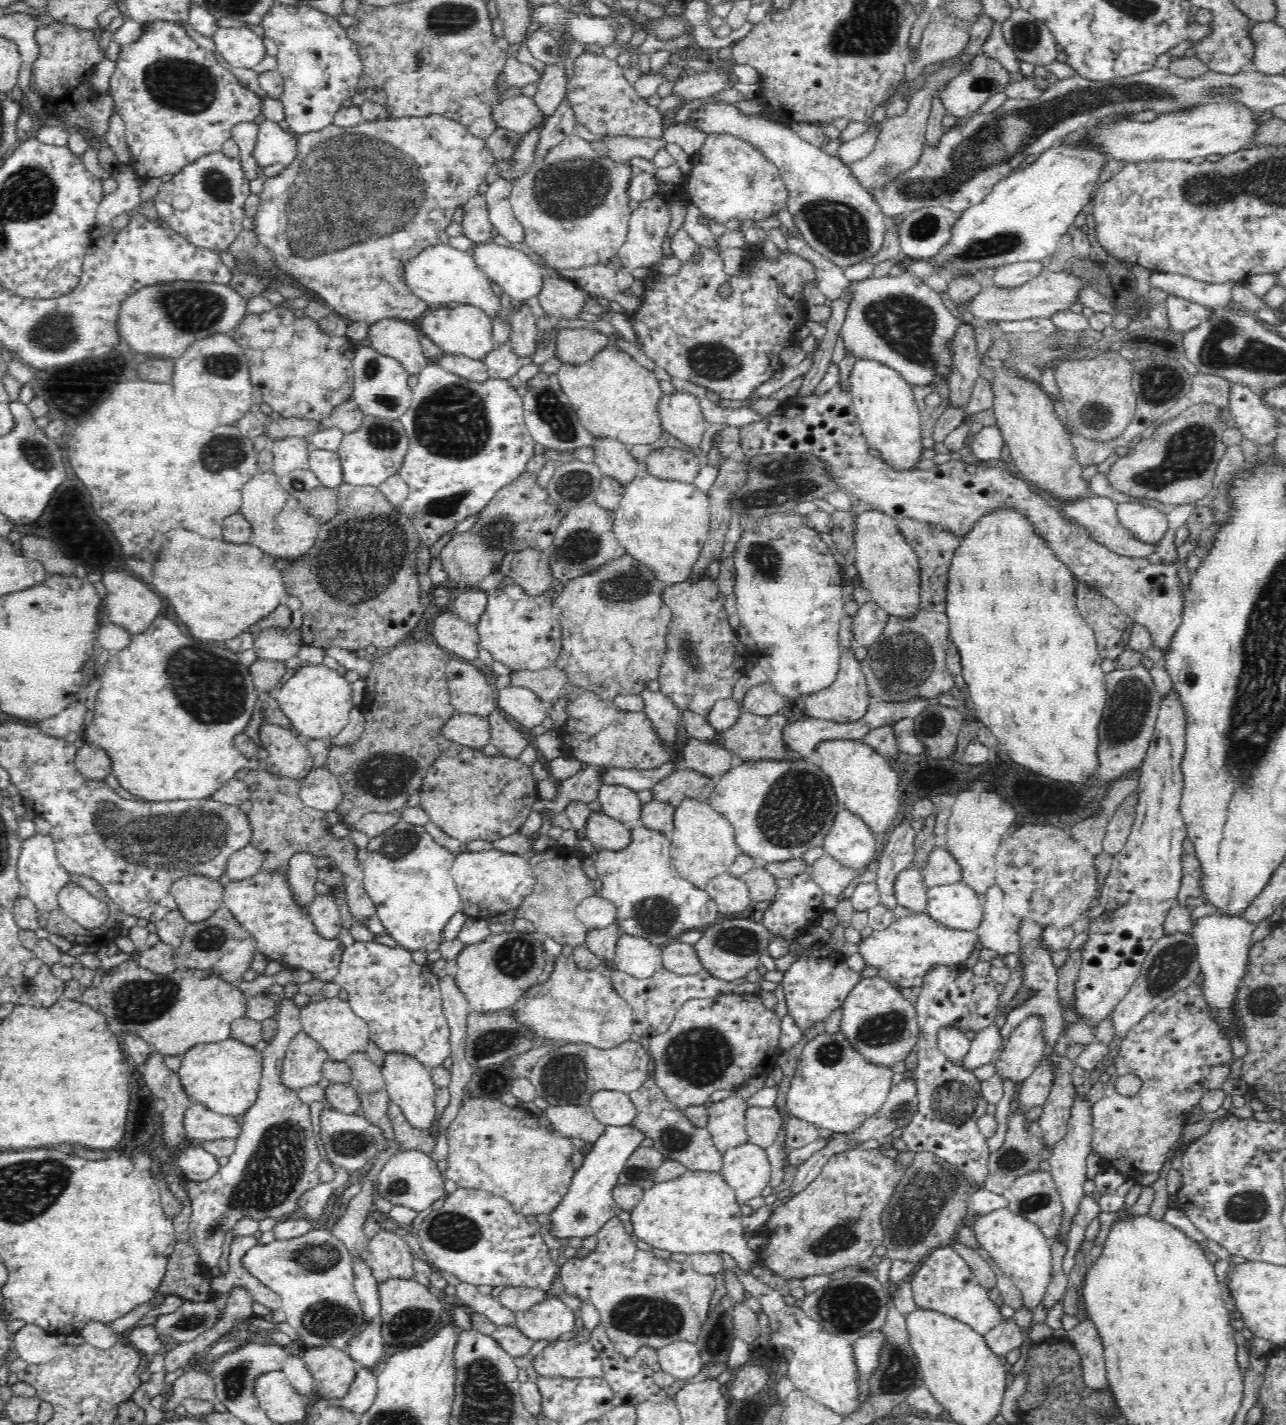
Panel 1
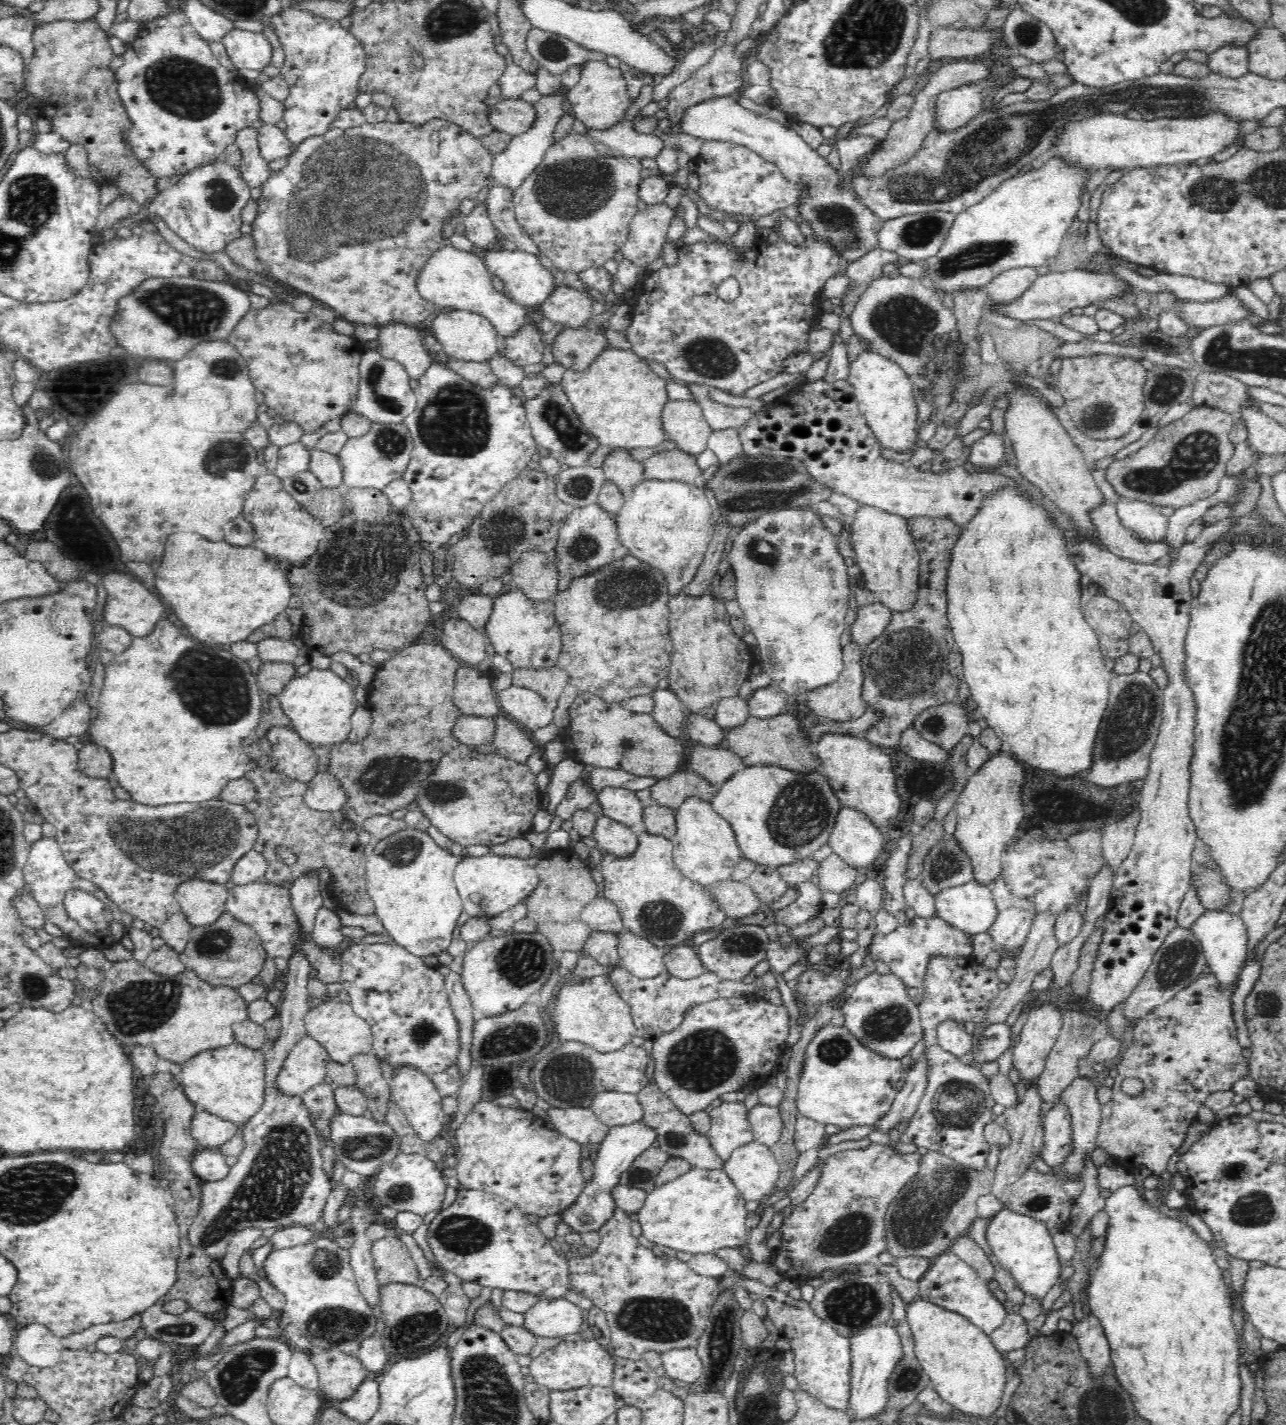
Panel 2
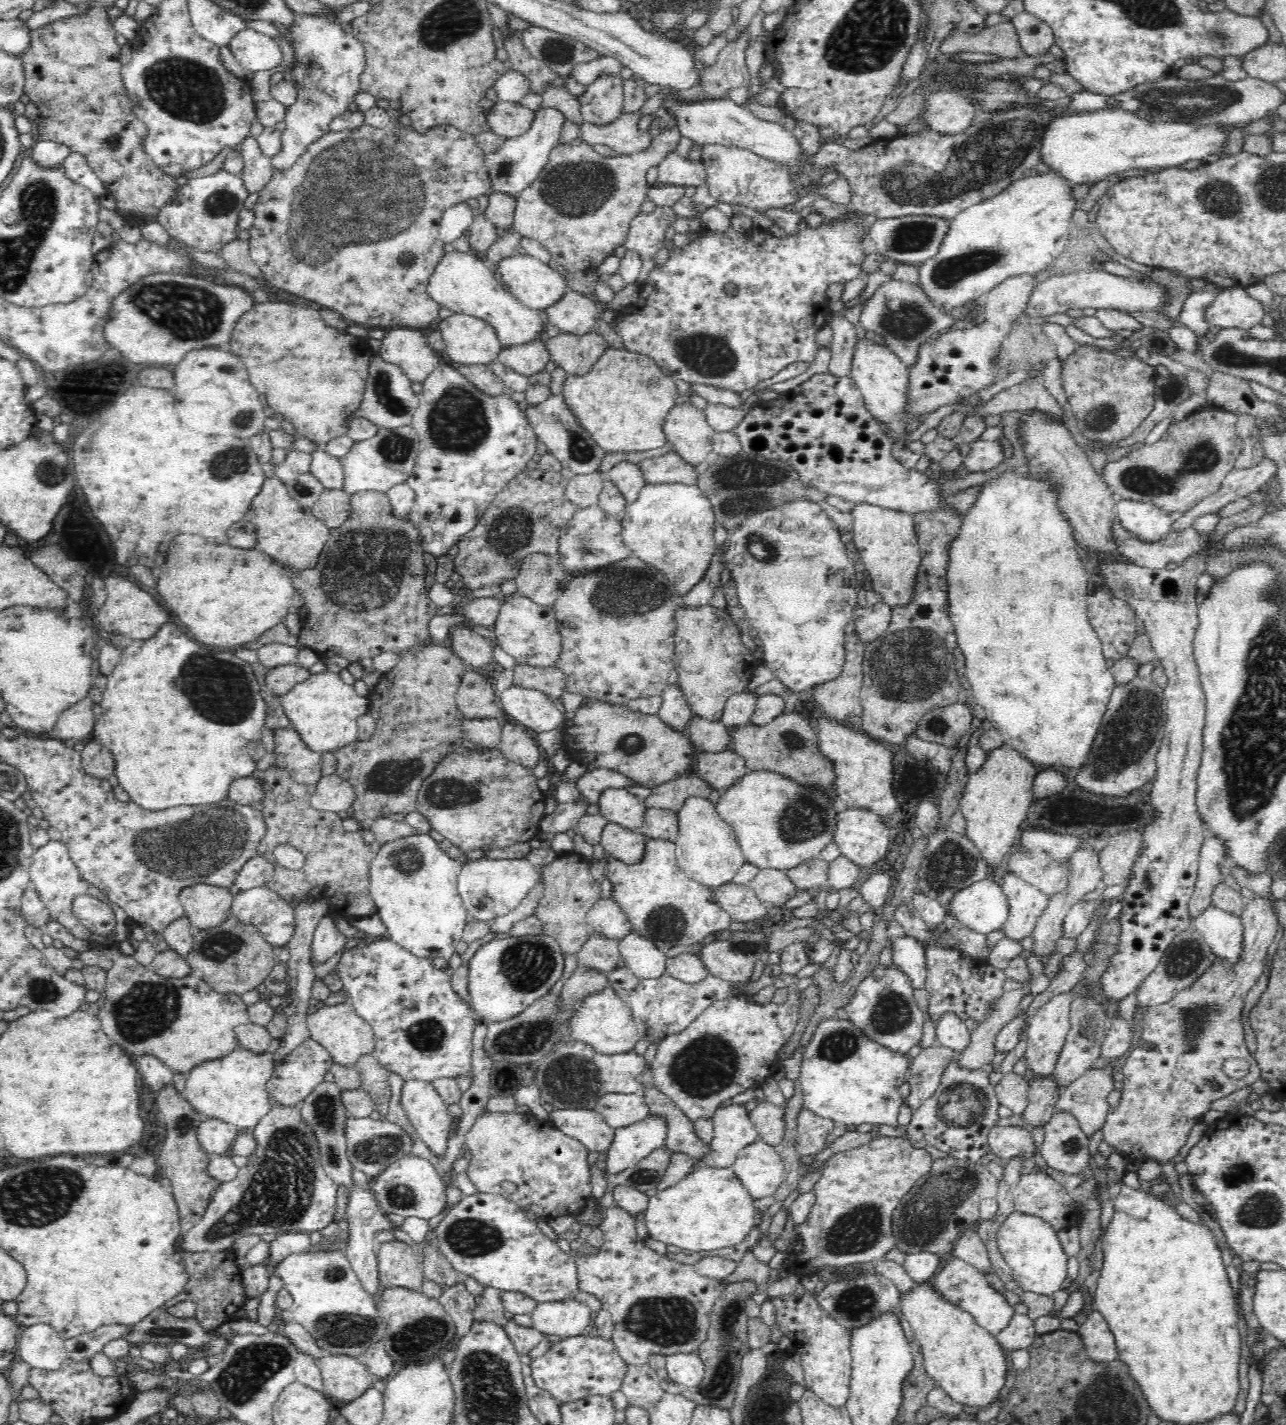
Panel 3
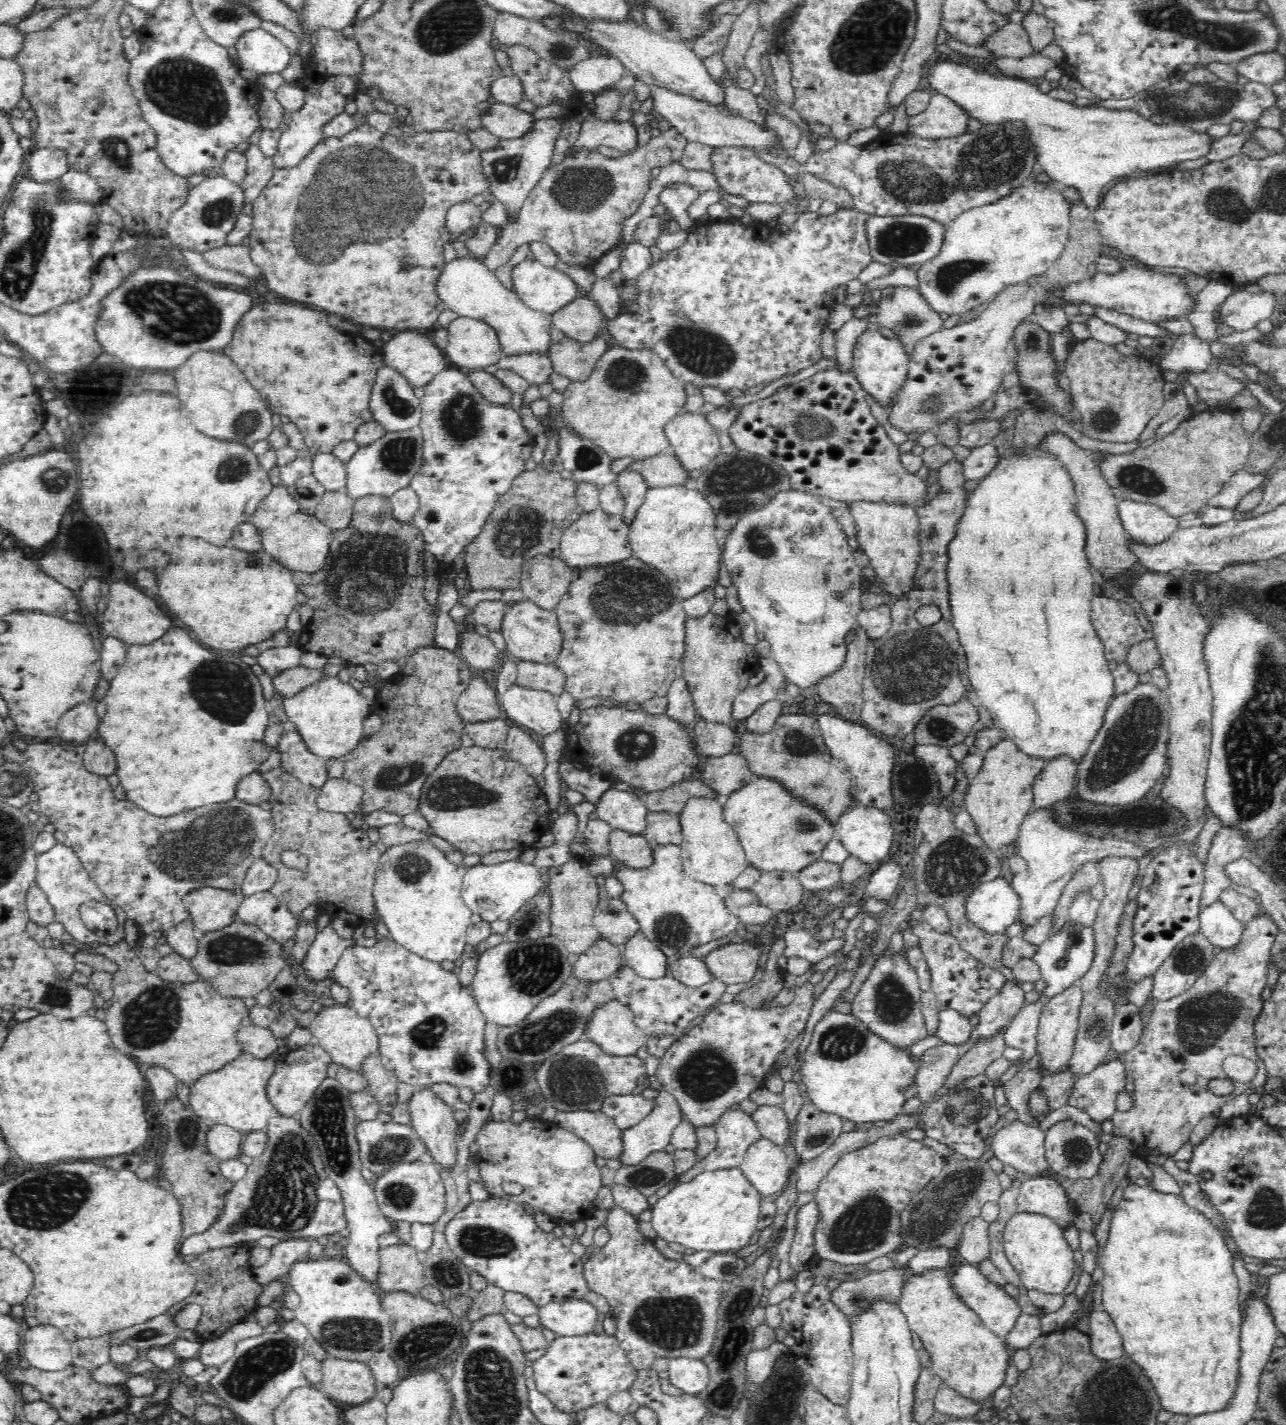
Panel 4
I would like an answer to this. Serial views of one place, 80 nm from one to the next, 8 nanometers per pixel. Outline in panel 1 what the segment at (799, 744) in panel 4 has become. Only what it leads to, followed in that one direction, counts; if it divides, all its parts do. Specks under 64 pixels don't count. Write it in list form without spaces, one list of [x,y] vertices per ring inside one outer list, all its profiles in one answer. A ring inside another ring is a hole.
[[[743,710],[737,718],[731,728],[720,732],[723,746],[737,760],[796,759],[782,745],[782,728],[788,718],[779,712],[762,716]]]

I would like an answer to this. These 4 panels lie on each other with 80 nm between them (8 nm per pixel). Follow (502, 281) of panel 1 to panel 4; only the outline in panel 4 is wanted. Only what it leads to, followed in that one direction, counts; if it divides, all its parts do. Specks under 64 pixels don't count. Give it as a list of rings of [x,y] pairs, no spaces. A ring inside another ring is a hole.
[[[529,258],[510,270],[512,288],[528,308],[547,315],[579,296],[579,281],[555,267]]]

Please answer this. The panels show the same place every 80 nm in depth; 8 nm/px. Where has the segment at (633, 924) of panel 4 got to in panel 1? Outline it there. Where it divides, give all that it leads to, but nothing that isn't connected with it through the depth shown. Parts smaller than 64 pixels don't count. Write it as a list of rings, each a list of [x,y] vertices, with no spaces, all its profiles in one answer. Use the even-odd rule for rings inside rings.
[[[598,894],[583,898],[575,908],[577,919],[590,929],[604,928],[616,922],[615,906]]]

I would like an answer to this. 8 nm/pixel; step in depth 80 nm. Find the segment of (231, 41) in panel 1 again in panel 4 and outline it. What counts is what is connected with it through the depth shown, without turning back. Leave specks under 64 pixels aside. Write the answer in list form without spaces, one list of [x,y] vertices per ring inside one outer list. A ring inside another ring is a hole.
[[[262,28],[247,30],[234,43],[239,64],[259,74],[281,72],[290,64],[290,52],[278,38]]]

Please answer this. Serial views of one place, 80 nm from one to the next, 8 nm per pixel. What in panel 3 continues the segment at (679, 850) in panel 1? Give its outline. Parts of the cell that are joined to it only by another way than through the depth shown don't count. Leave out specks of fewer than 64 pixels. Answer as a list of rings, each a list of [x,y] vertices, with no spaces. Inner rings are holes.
[[[692,796],[677,812],[678,834],[675,838],[675,857],[680,870],[693,881],[712,889],[730,882],[747,862],[734,834],[734,829],[718,813],[714,803]]]

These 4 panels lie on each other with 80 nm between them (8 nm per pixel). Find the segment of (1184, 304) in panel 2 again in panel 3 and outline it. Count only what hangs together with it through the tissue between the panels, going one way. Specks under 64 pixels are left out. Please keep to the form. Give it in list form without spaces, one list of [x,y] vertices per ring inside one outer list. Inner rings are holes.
[[[1241,287],[1222,289],[1204,308],[1204,322],[1212,327],[1246,328],[1260,325],[1267,315],[1262,302]]]

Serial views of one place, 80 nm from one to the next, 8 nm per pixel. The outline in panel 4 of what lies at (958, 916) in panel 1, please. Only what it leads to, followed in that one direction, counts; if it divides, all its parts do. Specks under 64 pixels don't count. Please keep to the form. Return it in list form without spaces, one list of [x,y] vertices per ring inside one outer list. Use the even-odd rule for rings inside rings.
[[[998,876],[967,893],[963,914],[982,932],[998,935],[1015,922],[1018,905],[1018,895],[1012,892],[1006,879]]]

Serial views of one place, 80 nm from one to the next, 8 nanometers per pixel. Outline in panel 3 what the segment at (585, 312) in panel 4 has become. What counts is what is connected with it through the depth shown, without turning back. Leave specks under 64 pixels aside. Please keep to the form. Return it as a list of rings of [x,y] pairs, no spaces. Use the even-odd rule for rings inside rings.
[[[572,289],[564,291],[545,309],[550,324],[576,335],[591,331],[600,315],[599,304],[592,296]]]

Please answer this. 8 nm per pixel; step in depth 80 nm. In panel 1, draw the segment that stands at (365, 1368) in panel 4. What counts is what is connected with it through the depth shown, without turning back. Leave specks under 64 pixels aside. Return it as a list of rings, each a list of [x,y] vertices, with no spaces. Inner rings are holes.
[[[325,1346],[298,1350],[314,1379],[314,1396],[341,1399],[348,1392],[357,1364],[342,1349]]]

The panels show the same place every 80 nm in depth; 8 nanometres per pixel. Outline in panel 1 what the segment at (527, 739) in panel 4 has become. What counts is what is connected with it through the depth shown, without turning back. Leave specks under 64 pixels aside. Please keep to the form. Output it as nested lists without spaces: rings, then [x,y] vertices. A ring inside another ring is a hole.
[[[492,710],[485,719],[490,725],[491,744],[498,748],[500,754],[518,758],[524,748],[531,743],[531,740],[527,740],[518,728],[508,724],[498,710]]]

